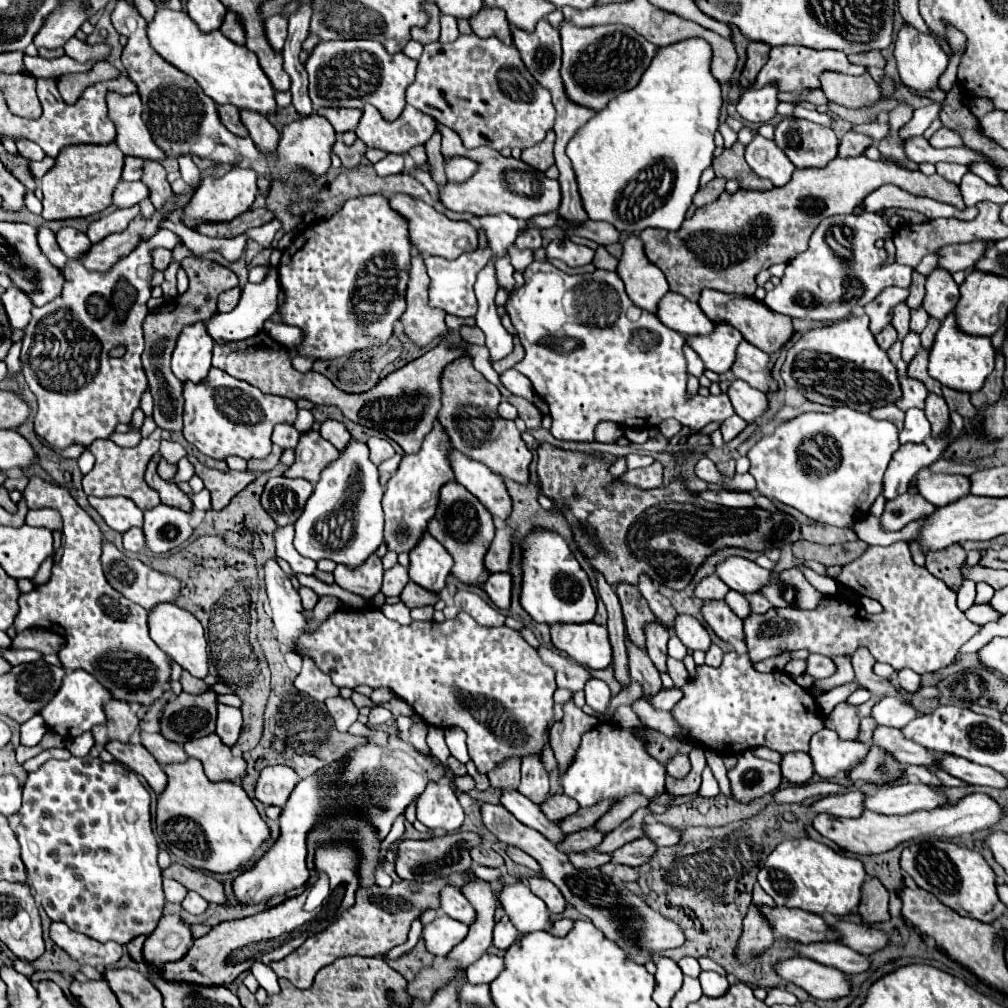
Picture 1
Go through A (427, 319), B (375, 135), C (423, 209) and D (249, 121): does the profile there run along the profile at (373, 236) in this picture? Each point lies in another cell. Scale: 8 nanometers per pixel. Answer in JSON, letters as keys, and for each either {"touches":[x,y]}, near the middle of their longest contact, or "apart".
{"A":{"touches":[407,285]},"B":"apart","C":{"touches":[404,219]},"D":"apart"}

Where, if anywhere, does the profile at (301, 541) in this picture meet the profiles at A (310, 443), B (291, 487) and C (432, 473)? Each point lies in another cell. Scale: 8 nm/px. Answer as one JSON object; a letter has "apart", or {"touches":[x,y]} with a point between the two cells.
{"A":{"touches":[326,467]},"B":{"touches":[304,505]},"C":{"touches":[383,514]}}

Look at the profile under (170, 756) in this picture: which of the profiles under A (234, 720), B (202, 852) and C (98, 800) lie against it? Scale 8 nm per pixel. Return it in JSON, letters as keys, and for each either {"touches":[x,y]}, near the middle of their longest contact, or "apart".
{"A":"apart","B":{"touches":[176,762]},"C":"apart"}

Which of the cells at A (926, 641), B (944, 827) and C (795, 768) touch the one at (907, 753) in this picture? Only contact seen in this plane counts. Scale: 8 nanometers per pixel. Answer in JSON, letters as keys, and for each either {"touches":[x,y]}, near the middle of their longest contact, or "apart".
{"A":"apart","B":"apart","C":"apart"}

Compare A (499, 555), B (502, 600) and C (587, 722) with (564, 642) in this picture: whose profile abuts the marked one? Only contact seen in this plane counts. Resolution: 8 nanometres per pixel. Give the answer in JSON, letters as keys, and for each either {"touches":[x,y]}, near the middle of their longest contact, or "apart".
{"A":"apart","B":"apart","C":"apart"}

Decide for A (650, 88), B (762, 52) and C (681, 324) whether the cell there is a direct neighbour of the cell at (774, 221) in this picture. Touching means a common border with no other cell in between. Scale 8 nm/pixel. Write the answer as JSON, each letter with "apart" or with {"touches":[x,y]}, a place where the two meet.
{"A":{"touches":[662,228]},"B":"apart","C":{"touches":[683,295]}}

